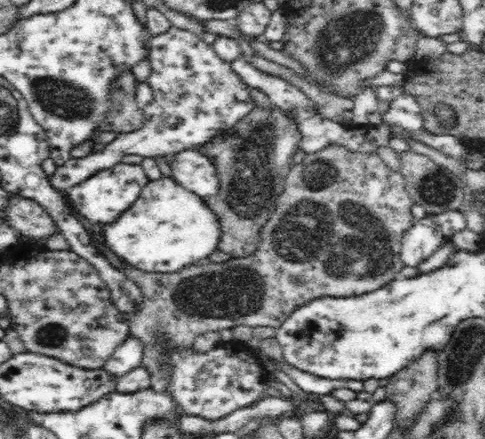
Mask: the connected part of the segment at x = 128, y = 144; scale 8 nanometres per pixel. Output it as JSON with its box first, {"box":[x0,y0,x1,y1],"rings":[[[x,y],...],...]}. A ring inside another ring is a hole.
{"box":[49,26,257,193],"rings":[[[172,26],[167,32],[152,37],[148,45],[151,71],[147,82],[152,86],[153,98],[148,105],[141,107],[144,116],[143,127],[132,133],[118,134],[112,143],[106,145],[105,149],[91,153],[83,159],[71,158],[61,167],[57,167],[56,172],[49,179],[52,186],[60,193],[86,181],[97,172],[111,169],[114,165],[121,163],[126,155],[164,158],[166,155],[178,154],[186,149],[196,149],[207,145],[215,138],[222,136],[228,129],[236,126],[254,107],[257,107],[250,99],[249,85],[243,83],[240,76],[232,70],[231,63],[220,58],[215,49],[204,42],[201,35]]]}

